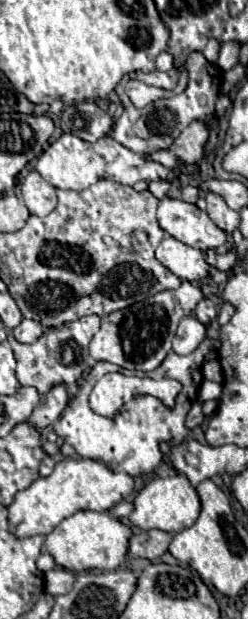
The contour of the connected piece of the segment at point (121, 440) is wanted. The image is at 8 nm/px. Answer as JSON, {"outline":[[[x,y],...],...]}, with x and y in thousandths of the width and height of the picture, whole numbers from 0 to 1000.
{"outline":[[[827,546],[802,562],[754,575],[722,575],[706,569],[681,569],[665,585],[625,598],[633,607],[673,607],[673,611],[706,611],[738,620],[738,630],[722,633],[714,653],[698,662],[665,659],[633,643],[536,643],[520,653],[496,656],[496,666],[472,675],[423,675],[383,669],[359,659],[359,633],[383,624],[383,617],[456,598],[480,598],[480,591],[456,591],[448,585],[391,585],[359,607],[319,620],[310,637],[278,646],[262,666],[246,669],[246,675],[230,679],[230,685],[214,688],[230,704],[246,704],[270,717],[286,717],[319,737],[335,740],[375,740],[415,746],[423,753],[440,753],[448,759],[472,763],[512,763],[528,769],[569,769],[569,766],[601,766],[625,759],[625,753],[657,743],[649,727],[641,727],[641,714],[649,711],[690,711],[690,714],[730,714],[730,708],[762,704],[762,695],[746,691],[746,672],[770,659],[770,643],[794,643],[794,620],[778,617],[778,611],[819,611],[810,604],[810,591],[819,582],[835,575],[835,569],[851,565],[851,549]]]}

